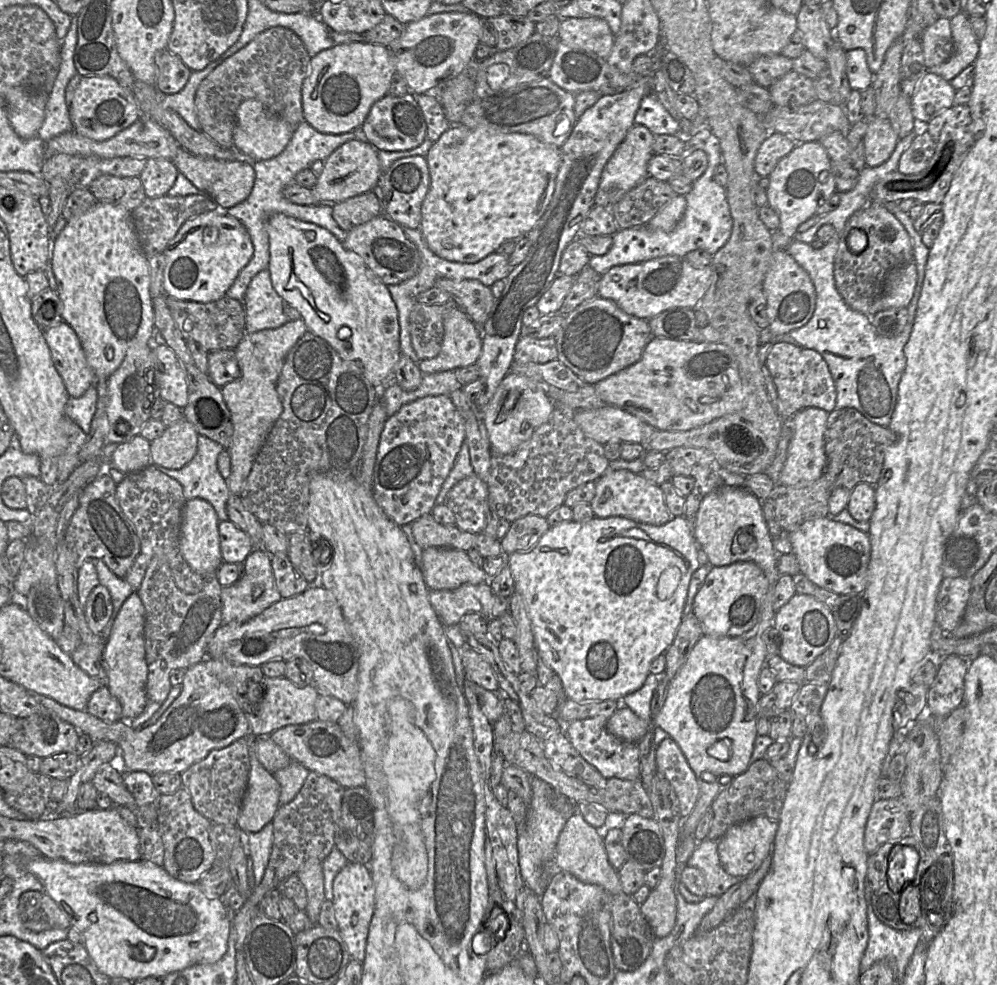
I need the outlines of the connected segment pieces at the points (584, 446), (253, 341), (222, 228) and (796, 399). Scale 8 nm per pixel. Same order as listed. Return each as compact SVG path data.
M554 409L550 419L513 453L491 454L487 482L489 506L499 518L510 523L528 514L547 517L564 504L569 491L589 481L597 481L608 470L609 462L604 445L585 436L573 419Z
M303 318L289 320L275 329L246 333L234 349L240 376L221 387L234 428L228 448L231 474L226 479L228 489L233 495L241 495L254 461L283 411L277 392L278 379L289 351L307 331L309 330Z
M209 211L187 220L164 250L165 293L179 300L211 302L227 292L254 252L246 227L229 214Z
M776 342L768 351L765 367L775 385L779 402L777 412L783 422L804 408L817 407L828 413L835 409L834 380L825 360L817 351L788 342Z

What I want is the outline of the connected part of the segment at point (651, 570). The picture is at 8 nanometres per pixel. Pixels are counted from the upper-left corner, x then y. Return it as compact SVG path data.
M594 516L583 521L572 519L550 526L532 549L516 551L504 556L514 579L514 592L522 596L531 620L538 655L560 677L566 698L576 702L622 701L626 695L642 687L650 673L651 662L660 654L664 654L675 638L683 618L691 577L702 565L702 553L693 535L691 524L684 516L675 516L663 525L636 522L622 516L606 518Z

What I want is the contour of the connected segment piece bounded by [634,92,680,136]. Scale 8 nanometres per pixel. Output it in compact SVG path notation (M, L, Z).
M653 92L647 94L640 102L634 116L634 124L647 127L656 135L678 136L680 123L663 107Z

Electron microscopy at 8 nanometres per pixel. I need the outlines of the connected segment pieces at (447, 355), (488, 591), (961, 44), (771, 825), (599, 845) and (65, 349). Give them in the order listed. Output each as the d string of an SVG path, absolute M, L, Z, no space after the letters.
M454 307L444 316L444 337L439 354L432 359L421 360L418 367L422 374L456 370L475 364L481 352L482 335L480 328L462 309Z
M489 581L477 585L463 584L454 590L430 590L428 595L432 608L445 627L459 624L467 613L481 613L488 619L496 619L491 617L494 596Z
M961 11L951 18L950 24L954 52L947 61L928 70L948 82L969 65L974 65L979 52L979 41L973 33L966 12Z
M766 816L731 826L717 841L718 855L724 870L744 879L771 855L778 821Z
M576 812L566 821L562 829L555 854L556 865L584 883L601 886L609 893L616 895L624 893L618 871L610 864L604 845L603 831L591 826L583 816Z
M65 321L44 331L54 366L70 397L81 397L96 382L82 343L74 329Z

